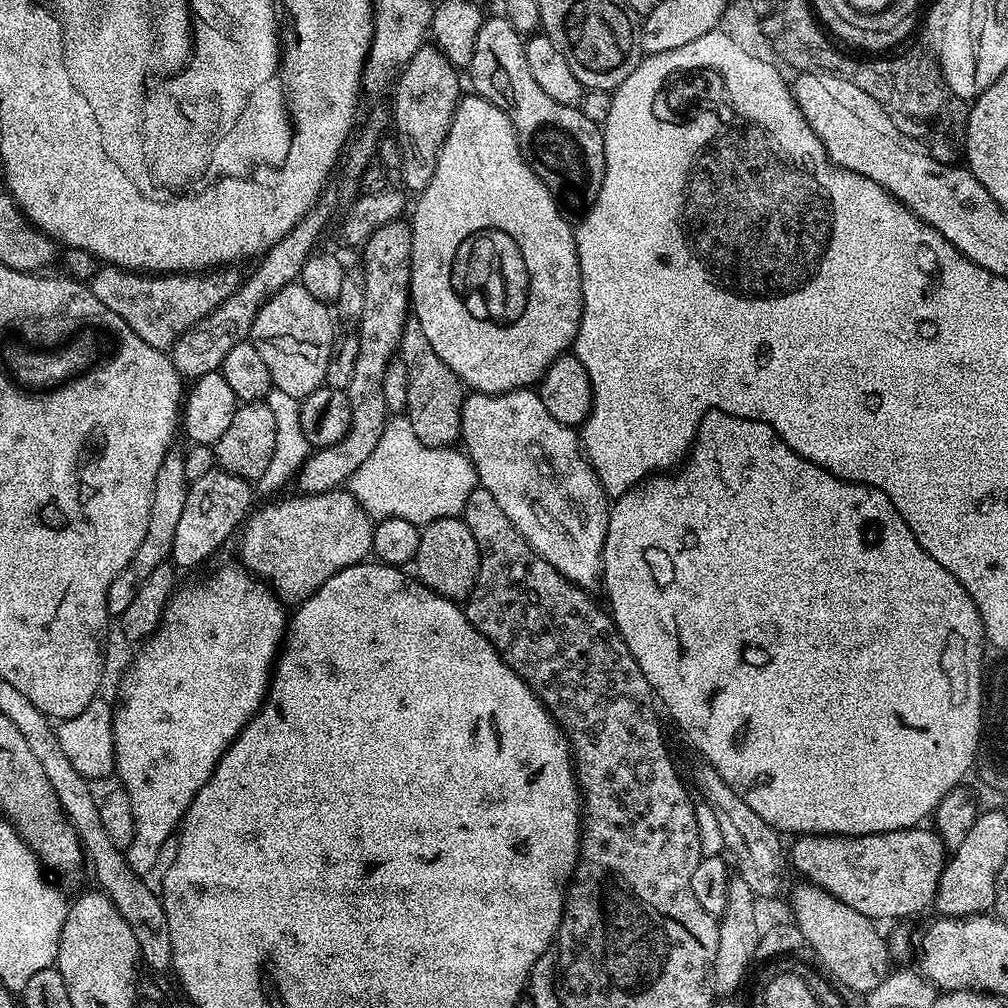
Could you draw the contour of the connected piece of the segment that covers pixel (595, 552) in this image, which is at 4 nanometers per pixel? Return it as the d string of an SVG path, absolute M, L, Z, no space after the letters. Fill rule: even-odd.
M519 388L497 396L472 392L465 395L460 411L460 440L472 461L479 487L494 494L498 506L502 506L502 514L514 522L529 546L577 588L592 590L595 584L597 587L604 570L610 496L584 454L577 429L551 416L550 410L542 406L539 391L532 388Z

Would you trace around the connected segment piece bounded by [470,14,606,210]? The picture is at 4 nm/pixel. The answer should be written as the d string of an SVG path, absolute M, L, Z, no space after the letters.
M500 14L493 20L485 19L481 23L470 65L472 84L476 87L473 88L475 95L492 101L510 118L527 159L538 169L541 180L557 201L565 209L587 210L598 198L598 190L602 190L602 178L606 170L604 133L601 125L586 118L580 108L562 106L562 102L554 102L554 98L550 98L550 94L546 94L546 90L542 90L542 86L534 82L534 74L530 74L530 66L526 63L525 43L525 37L508 21L507 15Z

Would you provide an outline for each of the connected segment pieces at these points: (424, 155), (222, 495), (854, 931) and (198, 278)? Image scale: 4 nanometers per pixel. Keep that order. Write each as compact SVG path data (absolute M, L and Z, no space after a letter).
M425 44L402 70L395 85L392 122L397 140L403 148L403 174L400 180L409 193L424 192L437 169L438 154L445 144L456 105L462 96L455 71L455 65L440 49Z
M213 470L210 474L202 474L202 478L191 481L182 519L174 534L171 563L182 570L196 568L203 560L210 559L231 538L232 531L245 523L253 507L252 488L249 481L223 470Z
M800 882L792 892L792 916L796 929L804 935L807 947L812 947L812 952L849 988L852 992L866 994L880 985L881 980L887 978L890 971L890 944L887 939L880 937L877 925L866 914L858 914L854 906L846 906L834 894L822 890L816 884Z
M105 265L101 269L90 280L90 294L126 321L129 331L160 351L171 349L189 329L235 294L242 283L240 270L232 266L197 274L143 274L115 265Z

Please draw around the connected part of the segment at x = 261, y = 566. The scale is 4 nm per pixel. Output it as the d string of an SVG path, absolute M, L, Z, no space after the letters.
M339 488L332 492L296 496L294 500L282 500L258 512L253 511L243 527L244 542L240 546L241 563L252 575L268 584L276 598L288 606L299 606L334 574L351 565L363 563L371 553L374 527L371 517L352 496L351 491Z

